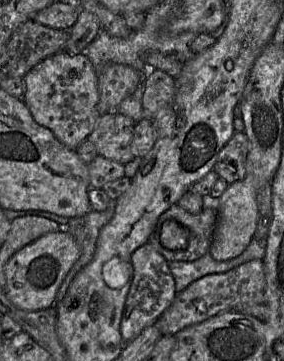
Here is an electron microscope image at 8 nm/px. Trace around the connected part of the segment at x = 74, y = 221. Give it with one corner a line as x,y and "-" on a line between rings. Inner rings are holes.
111,199
105,211
98,212
92,209
83,216
70,218
65,229
74,237
80,249
80,255
64,277
56,293
55,304
64,297
74,276
92,260
99,232
112,219
115,205
116,201

